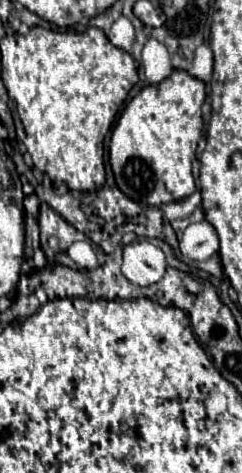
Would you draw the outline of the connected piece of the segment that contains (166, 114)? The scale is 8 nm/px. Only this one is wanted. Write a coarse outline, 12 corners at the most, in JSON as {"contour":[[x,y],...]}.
{"contour":[[173,70],[121,112],[115,182],[161,206],[195,192],[205,82]]}

